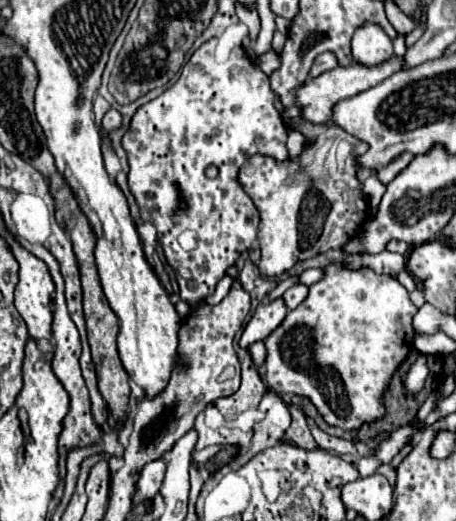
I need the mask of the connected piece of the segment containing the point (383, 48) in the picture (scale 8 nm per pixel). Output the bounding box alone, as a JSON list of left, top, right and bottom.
[353,23,393,63]

